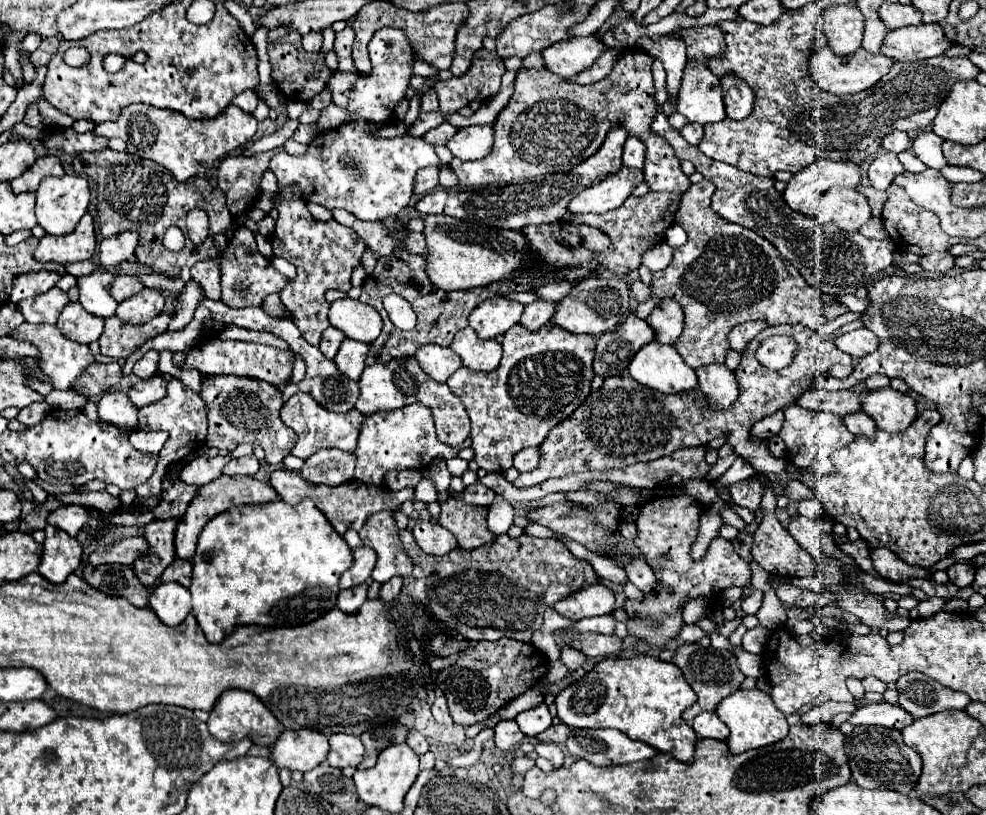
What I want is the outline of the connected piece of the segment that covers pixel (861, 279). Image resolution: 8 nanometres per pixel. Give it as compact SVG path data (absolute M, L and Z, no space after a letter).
M658 111L652 131L656 135L662 135L676 151L678 159L688 159L696 165L696 171L704 175L704 179L712 181L716 185L716 191L712 195L712 209L724 217L730 223L738 223L746 229L756 231L764 239L768 239L780 255L790 261L800 275L820 289L824 295L838 297L846 293L856 293L858 287L868 287L870 281L884 271L886 267L892 265L892 255L894 255L894 243L892 241L874 241L866 239L860 233L846 233L834 225L818 225L812 217L806 217L802 213L792 211L782 195L774 189L774 179L770 177L758 177L744 173L728 163L708 159L702 155L696 147L688 145L684 137L674 129L668 119L664 117L662 111Z

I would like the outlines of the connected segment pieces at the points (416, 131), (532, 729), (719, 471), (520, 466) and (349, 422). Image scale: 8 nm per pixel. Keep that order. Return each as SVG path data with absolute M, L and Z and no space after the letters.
M418 117L418 121L412 125L412 129L408 129L408 135L422 137L422 135L428 133L430 129L438 127L442 121L446 121L446 117Z
M544 701L528 711L522 711L516 715L516 723L522 729L524 735L528 737L536 737L538 733L546 731L552 725L552 715L548 713L548 707L544 705Z
M722 445L722 449L718 451L716 465L710 469L710 475L706 475L706 479L702 479L702 481L714 483L716 479L720 479L730 469L730 465L736 461L736 457L738 457L738 453L730 445Z
M526 447L514 457L514 467L518 469L518 473L528 473L538 465L538 457L538 447Z
M298 393L298 395L292 395L282 411L280 411L280 417L282 421L292 427L298 435L298 443L296 447L292 449L292 455L294 457L302 457L302 459L308 459L310 455L314 455L316 451L320 449L330 449L330 447L336 447L336 449L342 449L342 451L348 451L348 453L354 453L356 449L356 441L358 441L358 435L360 435L360 427L362 427L362 419L364 415L356 409L348 411L348 413L330 413L326 411L324 407L320 407L312 395L306 395L306 393Z

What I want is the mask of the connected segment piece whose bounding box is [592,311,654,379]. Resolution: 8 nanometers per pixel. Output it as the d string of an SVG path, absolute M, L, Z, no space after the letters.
M630 311L624 323L620 323L614 331L600 335L596 345L596 359L592 365L594 375L602 379L624 375L636 351L640 351L652 339L654 331L650 331L650 325Z

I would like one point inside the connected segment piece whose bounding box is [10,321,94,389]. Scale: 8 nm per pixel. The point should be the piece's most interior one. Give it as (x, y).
(61, 359)

